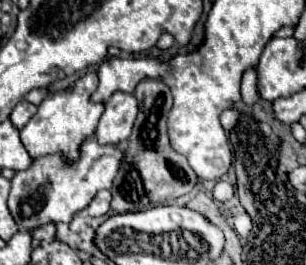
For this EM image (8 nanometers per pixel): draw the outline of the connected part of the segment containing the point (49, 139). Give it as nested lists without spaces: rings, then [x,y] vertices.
[[[87,71],[67,89],[59,89],[41,101],[37,113],[21,129],[21,141],[33,159],[51,155],[51,153],[63,153],[67,161],[75,161],[79,157],[81,143],[95,133],[99,117],[103,115],[103,109],[105,109],[103,103],[91,101],[95,87],[97,87],[97,73]]]

